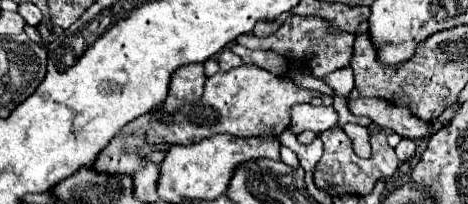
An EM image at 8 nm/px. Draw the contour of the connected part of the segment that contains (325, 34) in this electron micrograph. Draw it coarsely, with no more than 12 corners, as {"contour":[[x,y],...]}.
{"contour":[[290,16],[238,44],[306,60],[316,78],[350,66],[354,34]]}

